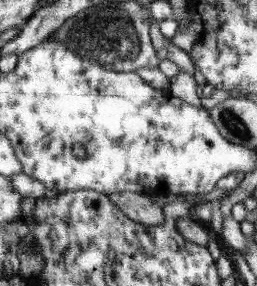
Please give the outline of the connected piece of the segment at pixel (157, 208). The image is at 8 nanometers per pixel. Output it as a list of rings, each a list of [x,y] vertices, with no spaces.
[[[130,191],[110,193],[107,196],[122,213],[126,213],[137,223],[156,226],[162,224],[166,218],[164,207],[153,202],[150,196]]]

